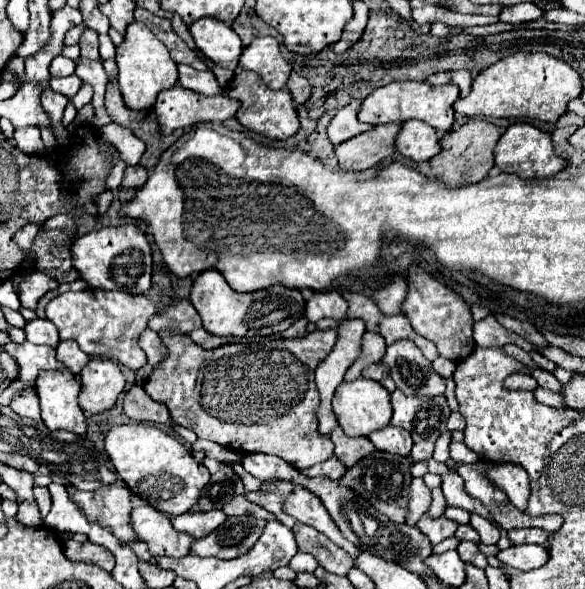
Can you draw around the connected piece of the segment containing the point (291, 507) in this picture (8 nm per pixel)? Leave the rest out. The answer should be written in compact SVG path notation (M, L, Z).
M295 487L295 493L293 495L287 495L287 501L285 501L285 511L289 515L293 515L297 521L305 523L305 525L311 525L315 527L317 531L325 533L335 545L339 545L341 549L345 549L353 559L359 555L359 549L349 543L341 533L339 529L335 527L333 519L329 517L329 513L323 509L321 505L321 499L315 497L313 493L309 493L307 489L301 489L301 487Z

